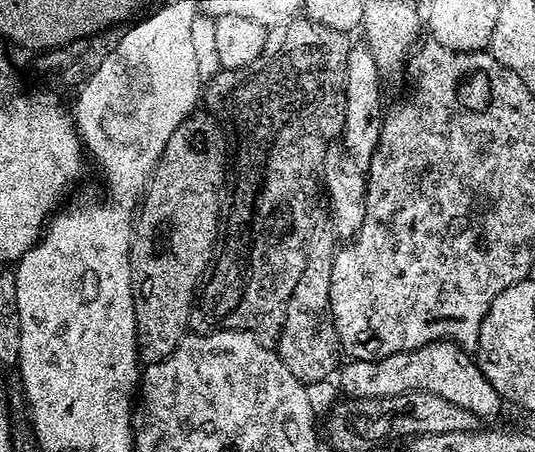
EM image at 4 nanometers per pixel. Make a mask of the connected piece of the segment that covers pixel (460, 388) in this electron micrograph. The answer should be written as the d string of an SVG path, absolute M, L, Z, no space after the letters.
M448 339L443 341L432 341L429 345L424 345L418 349L412 349L410 353L396 353L387 355L378 361L354 361L346 360L340 366L339 378L341 377L341 389L346 398L350 397L394 397L400 393L410 393L418 389L419 391L431 391L447 403L459 403L459 407L467 407L478 418L493 417L503 408L501 396L491 387L491 383L483 375L483 371L478 367L476 360L469 357L464 348L458 345L456 341Z

